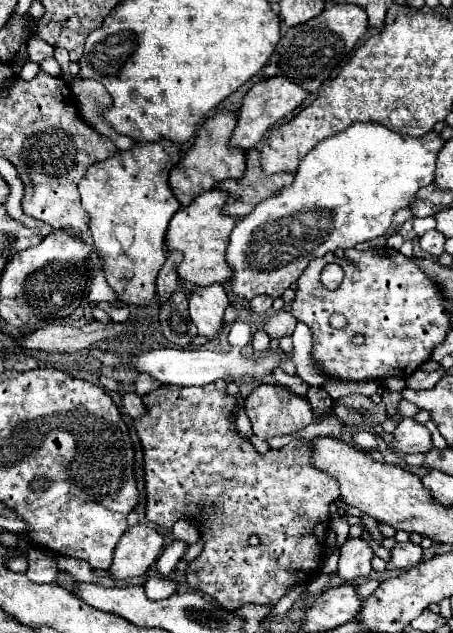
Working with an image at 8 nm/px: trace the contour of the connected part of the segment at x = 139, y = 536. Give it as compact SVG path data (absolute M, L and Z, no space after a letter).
M152 525L128 527L114 551L110 575L114 579L128 579L144 575L150 565L156 563L164 549L164 535Z

